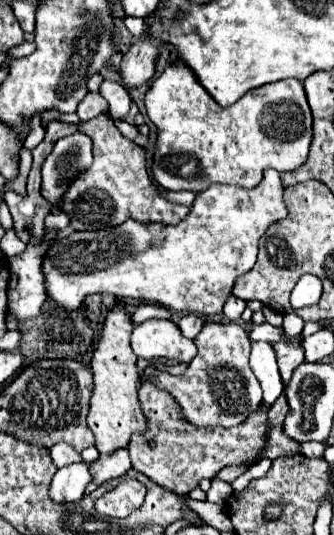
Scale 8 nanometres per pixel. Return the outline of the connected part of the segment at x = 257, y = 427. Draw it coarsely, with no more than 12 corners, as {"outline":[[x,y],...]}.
{"outline":[[140,385],[148,425],[132,467],[178,495],[252,463],[266,411],[190,429],[168,393]]}

